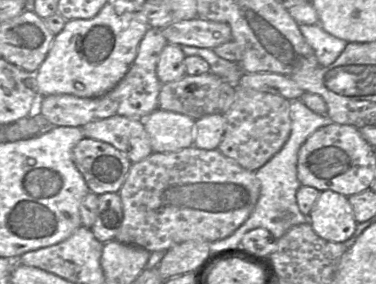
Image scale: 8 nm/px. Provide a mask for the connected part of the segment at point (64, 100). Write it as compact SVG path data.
M149 27L139 43L137 56L128 72L112 90L96 98L79 98L67 94L40 97L40 114L50 127L83 127L87 123L113 116L144 120L158 109L162 84L156 75L156 65L162 49L167 44L160 28Z

